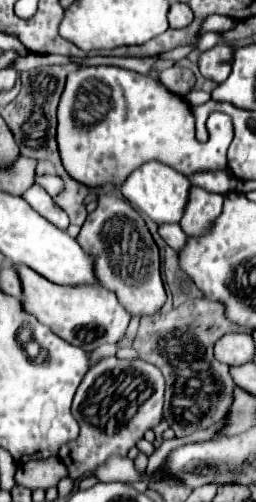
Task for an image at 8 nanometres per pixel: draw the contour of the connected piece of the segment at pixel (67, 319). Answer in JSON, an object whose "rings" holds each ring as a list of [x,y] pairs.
{"rings":[[[18,266],[18,274],[22,276],[24,286],[24,310],[38,318],[44,326],[48,326],[56,336],[66,340],[72,346],[82,348],[86,354],[96,350],[102,344],[118,344],[128,330],[130,312],[122,308],[114,292],[106,290],[100,284],[94,286],[60,286],[28,266]]]}

